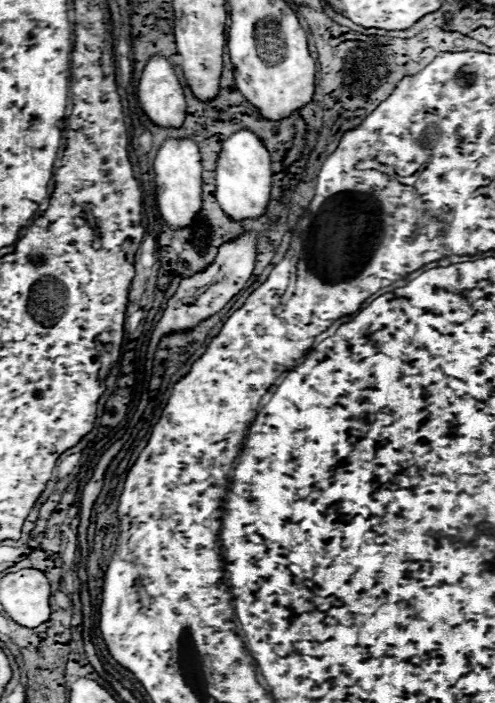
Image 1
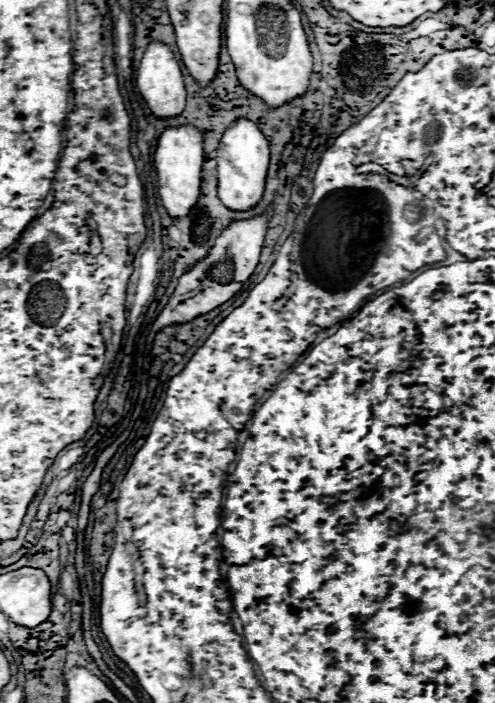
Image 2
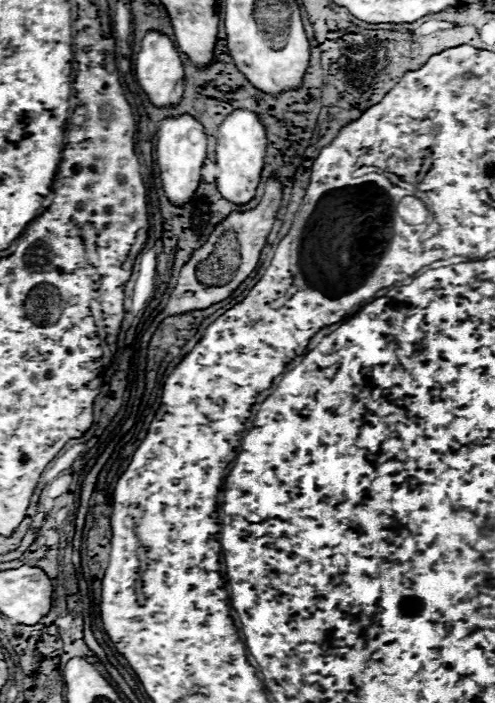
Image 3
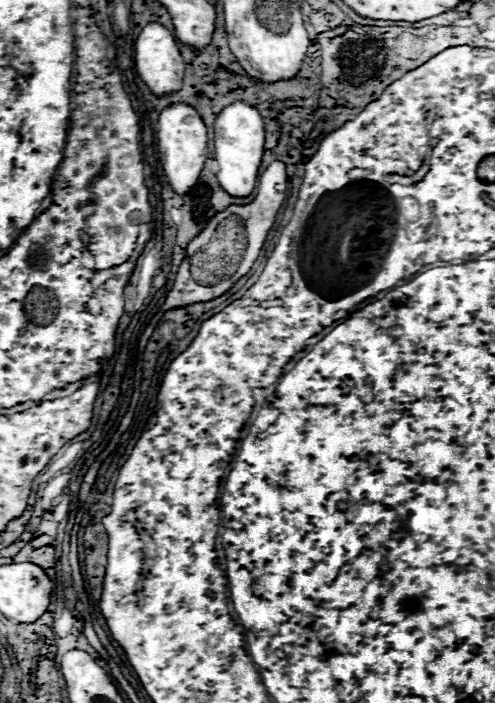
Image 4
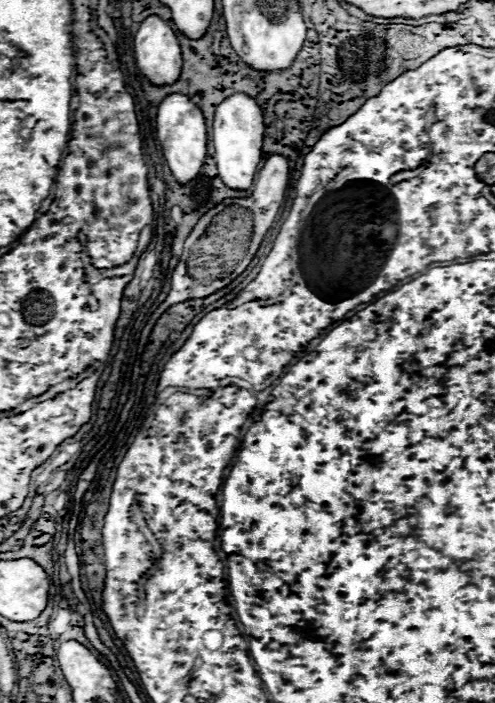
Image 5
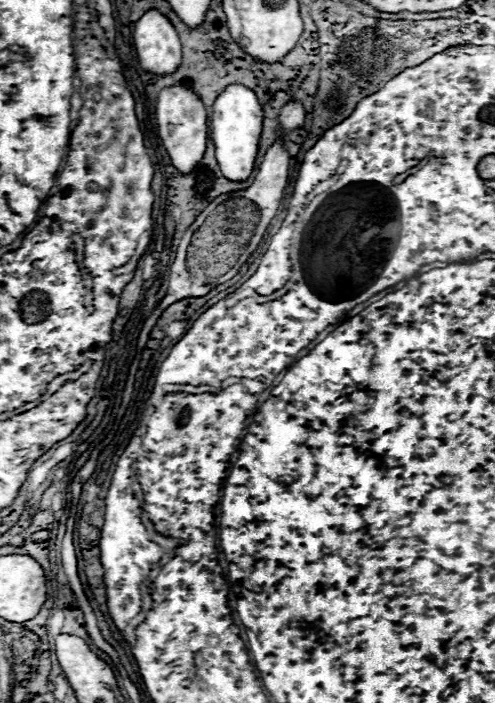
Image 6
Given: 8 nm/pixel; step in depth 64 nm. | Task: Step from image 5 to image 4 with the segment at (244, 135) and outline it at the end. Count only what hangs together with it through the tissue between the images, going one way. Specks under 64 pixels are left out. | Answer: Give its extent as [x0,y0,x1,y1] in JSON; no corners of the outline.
[214,102,264,196]

